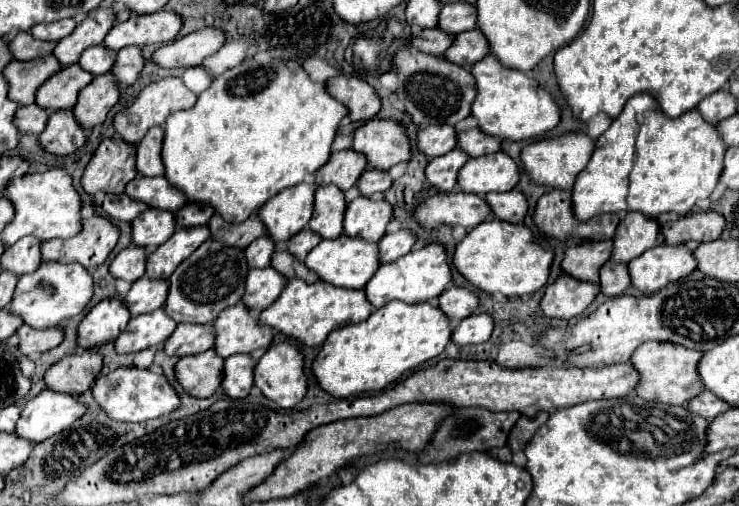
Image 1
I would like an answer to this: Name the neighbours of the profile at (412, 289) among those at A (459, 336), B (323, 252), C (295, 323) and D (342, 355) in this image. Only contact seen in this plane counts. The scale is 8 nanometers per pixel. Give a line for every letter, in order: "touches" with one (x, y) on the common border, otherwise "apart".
A: apart
B: touches (373, 276)
C: touches (367, 298)
D: touches (404, 302)

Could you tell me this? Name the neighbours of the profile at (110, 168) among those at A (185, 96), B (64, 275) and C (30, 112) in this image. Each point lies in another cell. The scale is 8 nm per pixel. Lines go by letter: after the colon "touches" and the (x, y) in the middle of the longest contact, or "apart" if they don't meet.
A: touches (125, 140)
B: apart
C: apart

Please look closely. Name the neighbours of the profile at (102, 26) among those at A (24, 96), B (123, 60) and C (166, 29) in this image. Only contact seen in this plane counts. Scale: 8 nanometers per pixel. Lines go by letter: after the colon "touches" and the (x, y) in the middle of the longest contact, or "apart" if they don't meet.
A: touches (58, 59)
B: apart
C: touches (108, 32)

